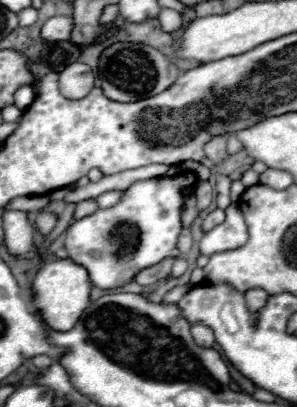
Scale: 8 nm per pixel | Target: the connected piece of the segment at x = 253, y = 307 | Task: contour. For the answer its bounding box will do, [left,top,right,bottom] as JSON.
[246,288,268,312]

